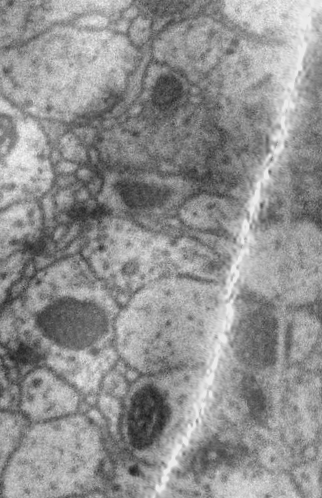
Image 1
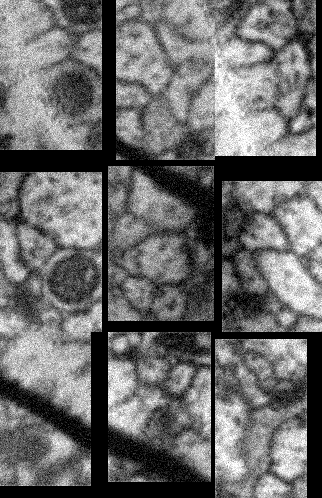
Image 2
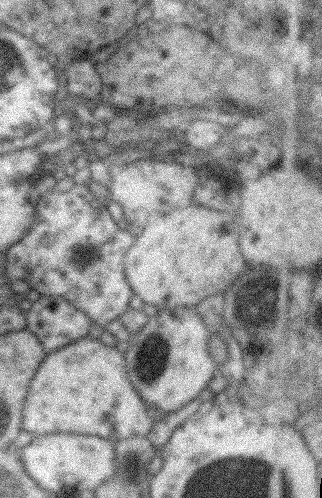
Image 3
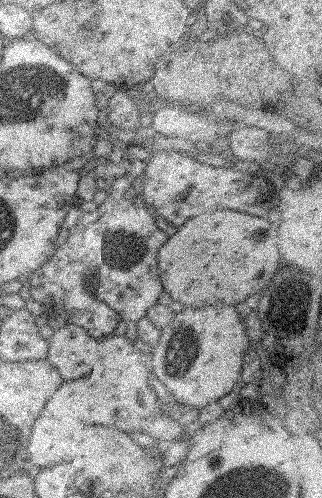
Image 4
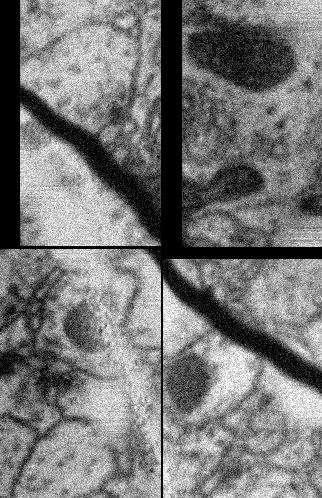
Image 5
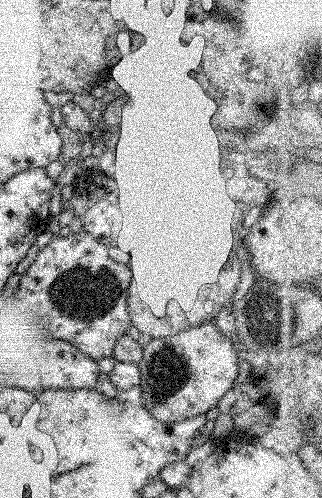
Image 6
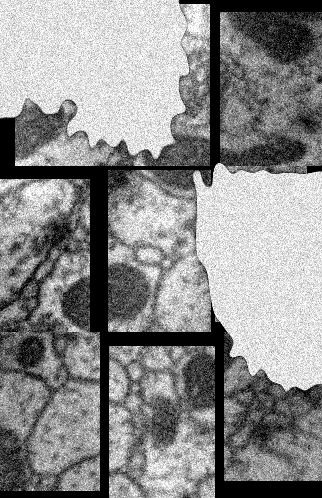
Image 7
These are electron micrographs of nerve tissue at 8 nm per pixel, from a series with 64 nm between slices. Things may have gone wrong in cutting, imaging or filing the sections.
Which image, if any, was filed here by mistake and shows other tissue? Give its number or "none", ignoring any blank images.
2

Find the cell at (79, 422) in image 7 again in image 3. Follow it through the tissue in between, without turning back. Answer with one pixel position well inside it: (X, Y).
(84, 389)

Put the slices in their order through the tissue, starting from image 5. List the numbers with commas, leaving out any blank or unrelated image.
5, 7, 6, 1, 4, 3

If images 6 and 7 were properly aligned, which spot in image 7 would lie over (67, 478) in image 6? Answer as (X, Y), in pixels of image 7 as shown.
(87, 467)

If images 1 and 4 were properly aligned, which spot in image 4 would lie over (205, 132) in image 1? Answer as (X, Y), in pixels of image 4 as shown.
(264, 69)

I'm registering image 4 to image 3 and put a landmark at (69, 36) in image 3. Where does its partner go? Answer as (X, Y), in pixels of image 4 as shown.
(111, 66)

